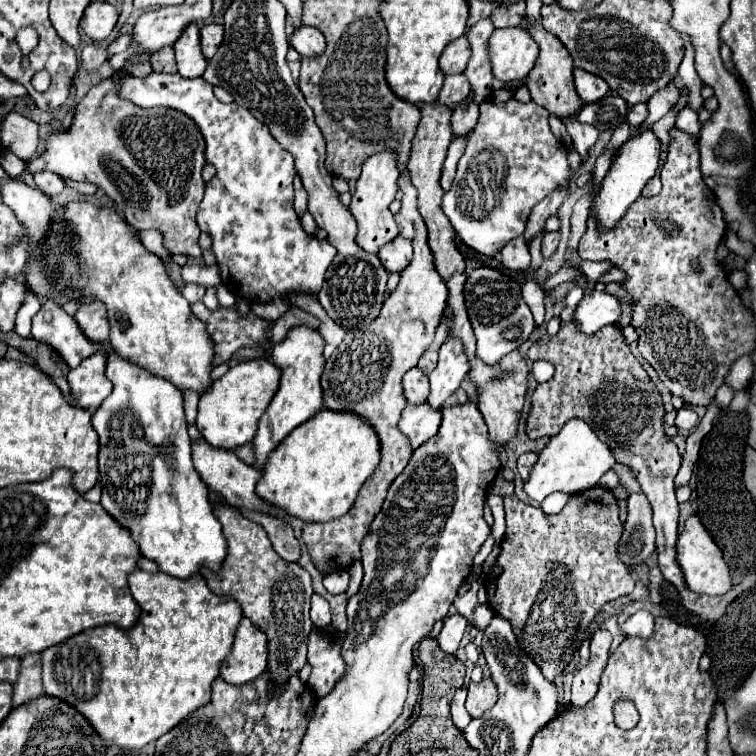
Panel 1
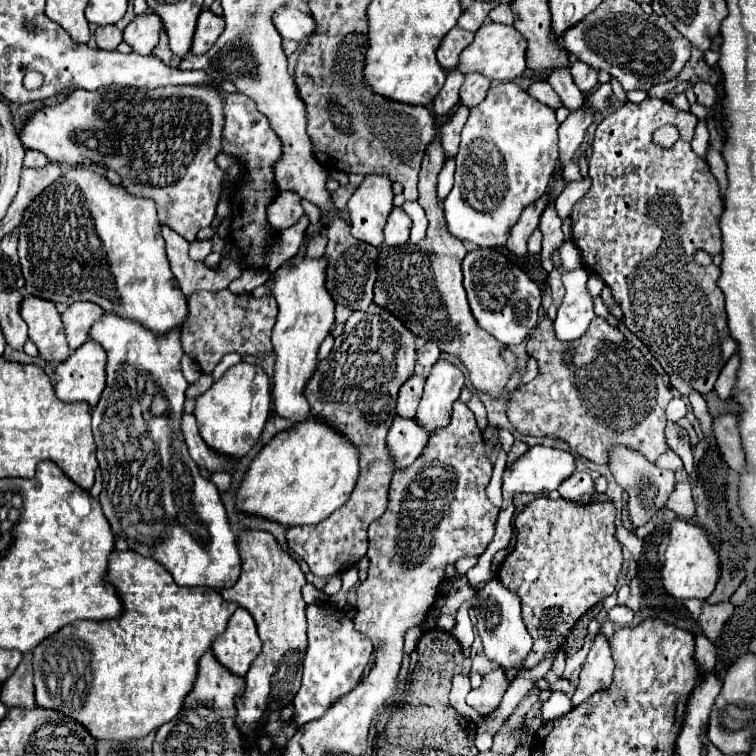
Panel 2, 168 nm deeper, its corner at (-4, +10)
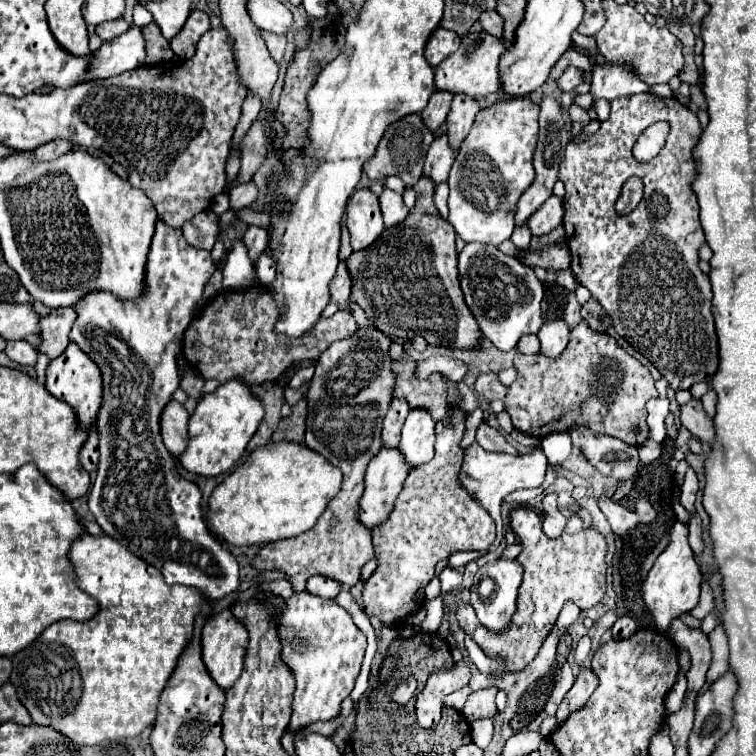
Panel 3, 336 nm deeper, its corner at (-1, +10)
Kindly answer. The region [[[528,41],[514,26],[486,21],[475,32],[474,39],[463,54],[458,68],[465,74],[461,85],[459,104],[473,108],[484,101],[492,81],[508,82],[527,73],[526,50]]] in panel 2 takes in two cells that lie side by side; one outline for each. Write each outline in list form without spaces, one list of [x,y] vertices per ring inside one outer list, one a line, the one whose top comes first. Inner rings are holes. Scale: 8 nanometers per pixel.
[[[486,21],[475,32],[474,39],[463,54],[458,64],[462,73],[478,72],[491,81],[508,82],[527,73],[526,50],[528,41],[523,33],[519,33],[514,26]]]
[[[470,72],[465,74],[464,82],[461,85],[459,104],[464,104],[468,108],[473,108],[484,101],[492,81],[482,73]]]

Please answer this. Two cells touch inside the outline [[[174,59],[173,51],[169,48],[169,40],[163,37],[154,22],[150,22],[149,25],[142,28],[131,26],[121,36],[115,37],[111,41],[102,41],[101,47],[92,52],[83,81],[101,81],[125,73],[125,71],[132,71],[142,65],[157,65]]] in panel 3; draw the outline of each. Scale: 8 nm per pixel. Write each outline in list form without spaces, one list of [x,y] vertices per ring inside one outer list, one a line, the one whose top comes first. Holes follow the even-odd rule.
[[[154,22],[141,28],[142,38],[145,39],[146,64],[157,65],[175,59],[169,40],[163,37],[160,29]]]
[[[131,26],[121,36],[102,41],[101,47],[92,52],[83,81],[105,80],[142,65],[146,65],[145,39],[141,28]]]

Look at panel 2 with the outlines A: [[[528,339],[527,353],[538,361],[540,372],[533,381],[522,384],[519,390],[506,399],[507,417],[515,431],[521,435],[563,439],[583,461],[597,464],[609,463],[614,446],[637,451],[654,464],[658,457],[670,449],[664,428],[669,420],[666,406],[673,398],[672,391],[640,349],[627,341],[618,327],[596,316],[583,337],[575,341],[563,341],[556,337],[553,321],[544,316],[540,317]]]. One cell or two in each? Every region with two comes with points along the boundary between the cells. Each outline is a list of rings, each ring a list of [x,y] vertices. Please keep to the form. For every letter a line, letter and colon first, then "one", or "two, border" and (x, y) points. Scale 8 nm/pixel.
A: one

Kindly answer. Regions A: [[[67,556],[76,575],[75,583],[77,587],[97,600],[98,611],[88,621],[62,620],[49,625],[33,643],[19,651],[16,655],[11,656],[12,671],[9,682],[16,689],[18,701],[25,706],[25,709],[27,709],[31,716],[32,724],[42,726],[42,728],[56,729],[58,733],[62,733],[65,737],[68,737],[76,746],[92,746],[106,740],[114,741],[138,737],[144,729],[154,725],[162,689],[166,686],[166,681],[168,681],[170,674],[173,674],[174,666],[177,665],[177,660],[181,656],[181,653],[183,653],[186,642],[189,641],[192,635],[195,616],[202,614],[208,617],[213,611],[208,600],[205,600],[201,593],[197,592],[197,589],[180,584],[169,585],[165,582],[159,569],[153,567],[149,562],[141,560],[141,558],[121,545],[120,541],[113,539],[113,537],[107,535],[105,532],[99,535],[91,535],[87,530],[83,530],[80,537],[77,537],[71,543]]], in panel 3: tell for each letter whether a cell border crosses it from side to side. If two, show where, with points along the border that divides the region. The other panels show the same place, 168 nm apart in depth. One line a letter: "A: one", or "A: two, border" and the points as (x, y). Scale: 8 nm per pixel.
A: one

